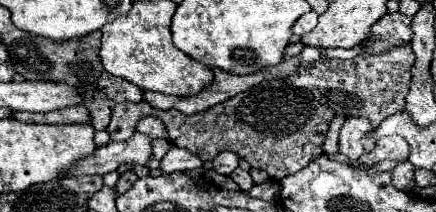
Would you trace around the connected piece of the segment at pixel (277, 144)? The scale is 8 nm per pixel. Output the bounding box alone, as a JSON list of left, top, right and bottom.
[109,80,333,180]

